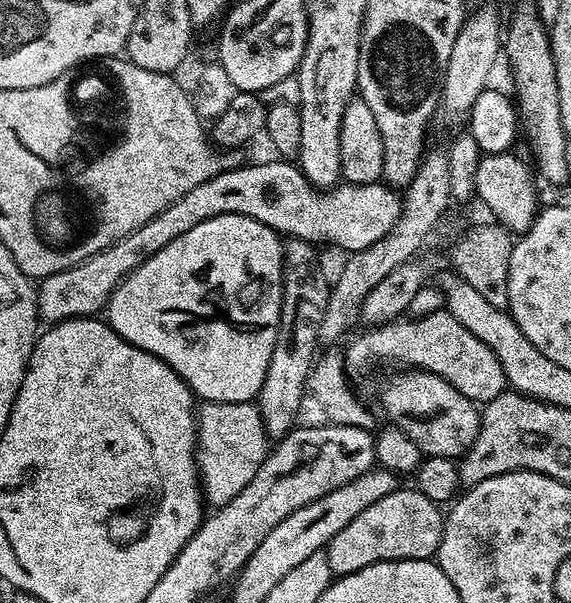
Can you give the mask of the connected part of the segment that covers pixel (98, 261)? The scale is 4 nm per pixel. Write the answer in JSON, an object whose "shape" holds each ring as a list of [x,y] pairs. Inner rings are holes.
{"shape":[[[285,158],[276,159],[265,160],[262,164],[245,164],[242,168],[226,167],[207,182],[195,186],[195,190],[187,190],[183,198],[167,206],[167,210],[155,214],[151,222],[139,226],[139,230],[127,234],[127,238],[119,238],[119,242],[87,258],[75,268],[44,277],[37,288],[38,317],[42,321],[49,320],[45,322],[50,325],[58,324],[60,320],[96,317],[100,313],[97,311],[100,308],[102,311],[108,305],[113,292],[126,276],[147,262],[151,254],[159,254],[167,242],[179,238],[179,234],[187,234],[191,226],[199,226],[199,222],[207,222],[207,218],[223,214],[255,218],[267,227],[274,228],[282,237],[308,240],[318,245],[334,244],[342,248],[345,254],[375,246],[375,242],[387,238],[387,234],[391,234],[399,222],[403,196],[398,189],[384,182],[341,182],[328,190],[322,190],[302,174],[296,163]]]}

